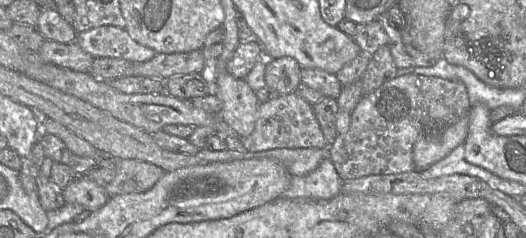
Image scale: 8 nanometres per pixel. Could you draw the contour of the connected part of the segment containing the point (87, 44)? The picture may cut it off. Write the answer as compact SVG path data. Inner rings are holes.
M104 25L77 33L75 42L94 58L121 58L135 63L151 60L157 53L131 38L127 30Z

